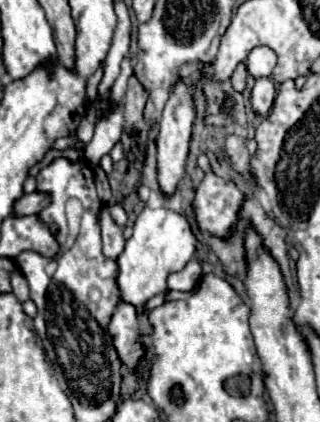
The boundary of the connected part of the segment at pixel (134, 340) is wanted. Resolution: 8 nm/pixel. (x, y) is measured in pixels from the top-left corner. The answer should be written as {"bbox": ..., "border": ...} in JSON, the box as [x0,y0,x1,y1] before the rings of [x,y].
{"bbox":[109,302,145,372],"border":[[[119,302],[113,318],[109,322],[109,334],[113,336],[113,346],[121,358],[121,362],[135,372],[139,360],[145,356],[145,346],[139,340],[139,324],[137,314],[131,304]]]}

